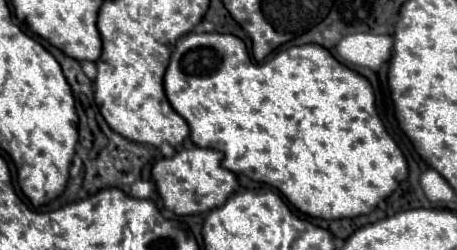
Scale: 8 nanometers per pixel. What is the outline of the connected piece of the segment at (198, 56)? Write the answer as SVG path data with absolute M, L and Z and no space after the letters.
M190 32L184 38L180 38L174 48L172 48L172 56L170 56L170 64L166 68L164 74L164 92L172 104L172 108L188 122L190 126L190 140L200 146L200 148L212 148L224 154L222 166L230 172L234 172L236 176L248 176L250 180L256 182L264 182L274 186L276 190L282 192L282 196L302 214L310 216L310 218L324 218L324 220L338 220L338 218L354 218L360 214L370 214L376 204L380 200L384 200L386 196L390 196L396 186L408 176L408 166L404 160L404 154L400 152L400 148L396 146L396 142L390 138L390 134L386 132L376 108L374 108L374 92L372 86L368 84L366 78L362 78L360 74L356 74L354 70L342 66L338 60L332 58L332 54L328 50L324 50L322 46L316 44L304 44L304 46L292 46L288 50L282 50L274 56L274 60L266 60L262 64L256 64L250 60L248 50L244 46L244 42L232 34L218 34L218 32L210 32L210 34L196 34Z

